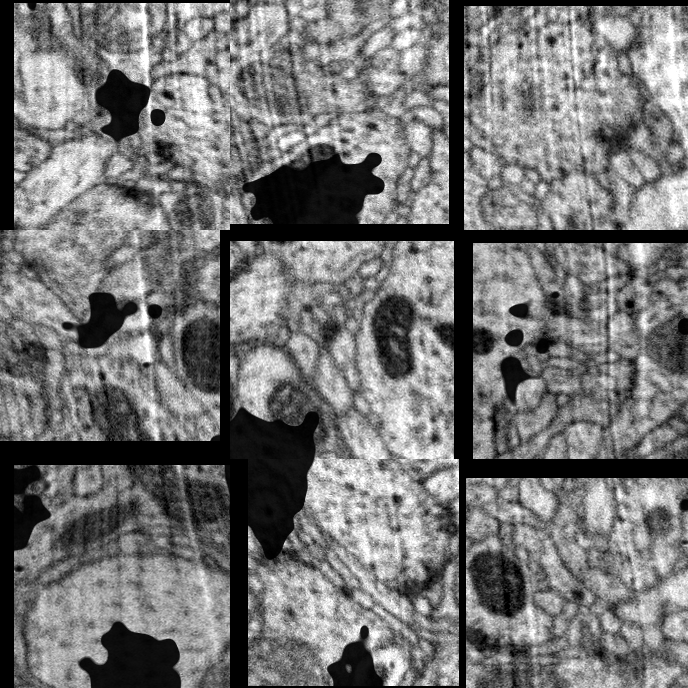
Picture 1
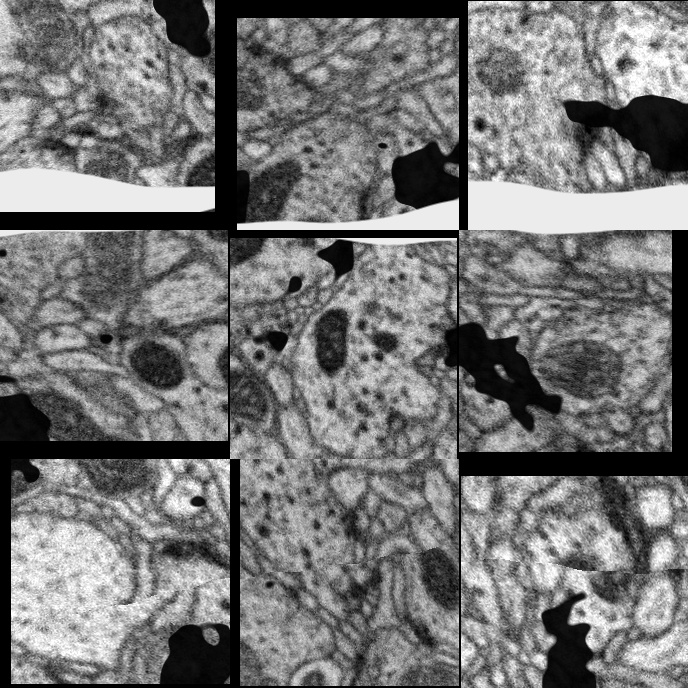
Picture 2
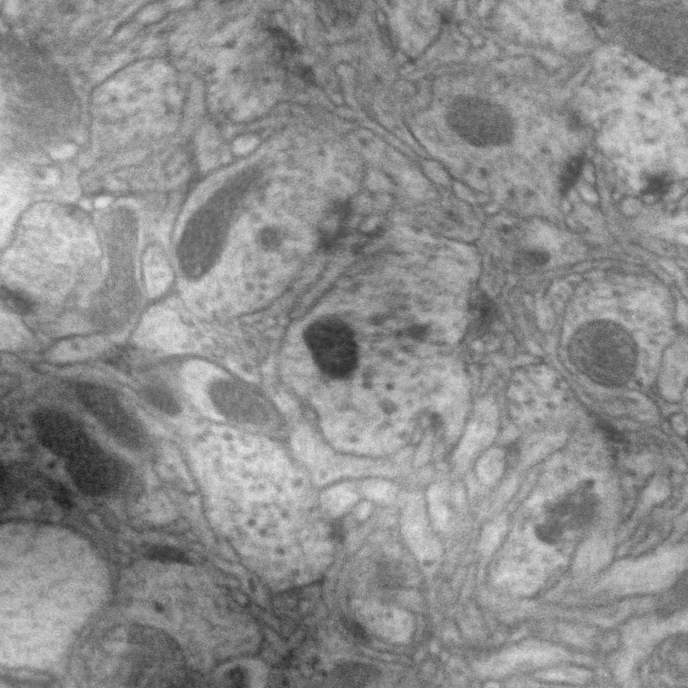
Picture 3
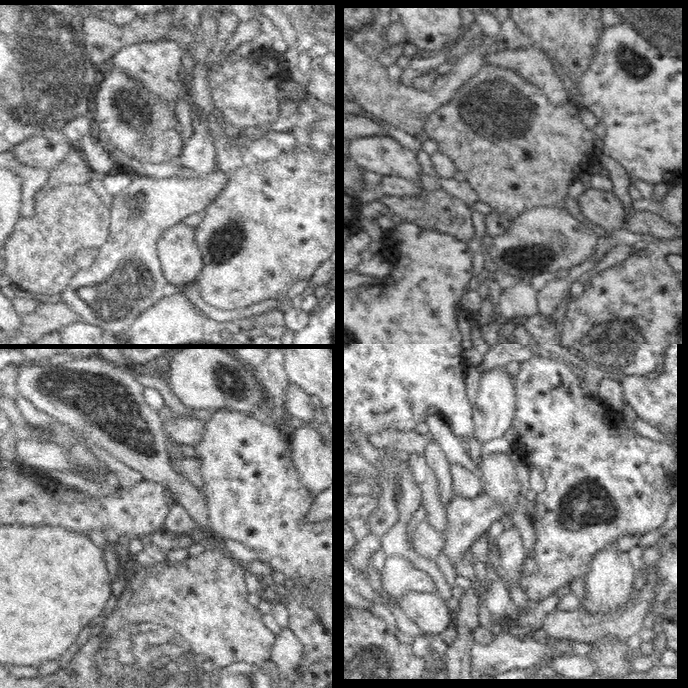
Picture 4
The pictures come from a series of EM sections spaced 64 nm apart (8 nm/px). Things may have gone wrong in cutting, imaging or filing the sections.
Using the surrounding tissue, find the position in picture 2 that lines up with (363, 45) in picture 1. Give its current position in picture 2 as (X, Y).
(332, 38)

